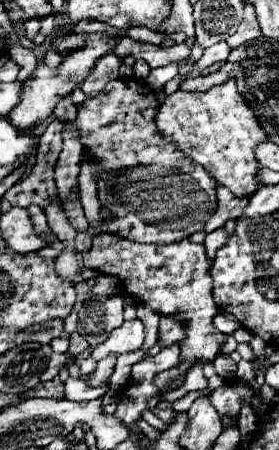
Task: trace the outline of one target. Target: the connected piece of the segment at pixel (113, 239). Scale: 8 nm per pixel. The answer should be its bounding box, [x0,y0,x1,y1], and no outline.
[82,233,224,373]

